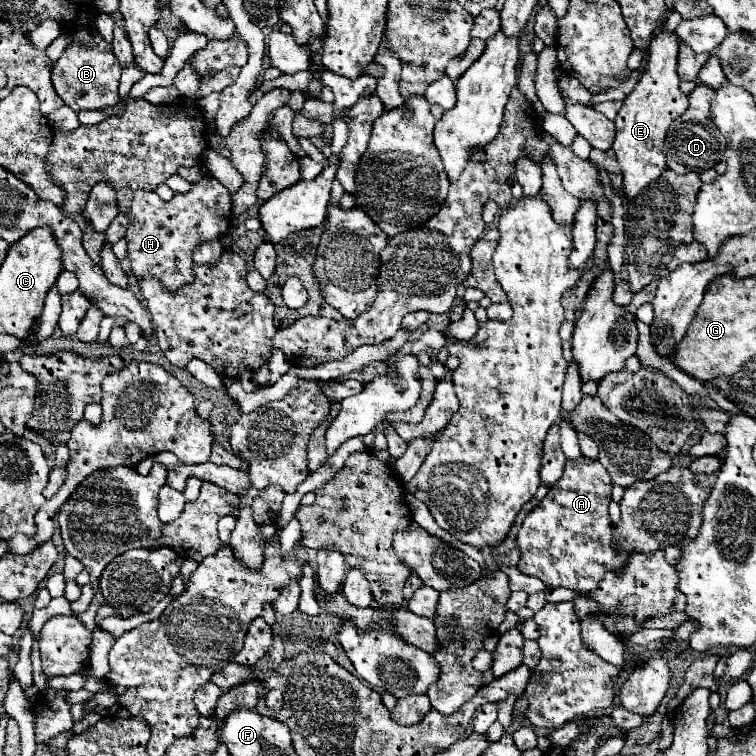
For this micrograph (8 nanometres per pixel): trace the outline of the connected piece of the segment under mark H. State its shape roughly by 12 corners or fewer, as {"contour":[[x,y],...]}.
{"contour":[[203,176],[163,202],[137,190],[131,272],[193,282],[197,244],[231,228],[231,192]]}

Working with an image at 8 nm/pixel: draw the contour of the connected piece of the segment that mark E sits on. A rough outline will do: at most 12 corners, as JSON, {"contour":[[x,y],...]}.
{"contour":[[677,34],[651,38],[617,114],[613,150],[635,198],[667,168],[671,120],[689,106]]}

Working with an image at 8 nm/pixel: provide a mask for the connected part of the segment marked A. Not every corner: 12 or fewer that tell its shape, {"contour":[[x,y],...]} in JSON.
{"contour":[[565,472],[517,532],[519,572],[587,594],[613,550],[611,476]]}

